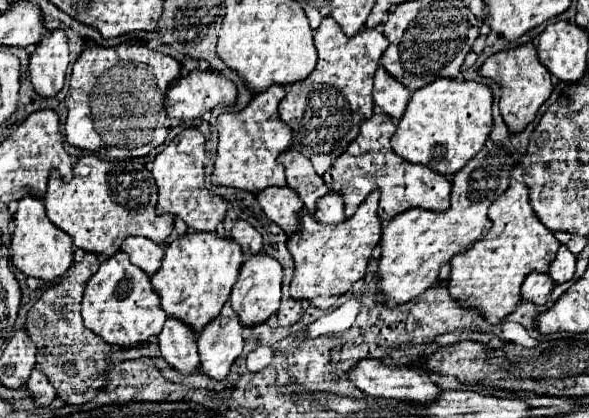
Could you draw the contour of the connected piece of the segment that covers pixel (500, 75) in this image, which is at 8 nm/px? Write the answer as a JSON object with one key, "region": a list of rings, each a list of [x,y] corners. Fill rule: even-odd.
{"region":[[[526,42],[518,48],[502,50],[486,58],[486,62],[480,66],[480,76],[488,76],[496,80],[502,88],[502,98],[500,98],[500,112],[504,122],[512,132],[520,132],[526,124],[530,124],[538,112],[538,108],[548,100],[552,92],[552,76],[548,74],[546,66],[540,64],[536,46],[532,42]]]}

